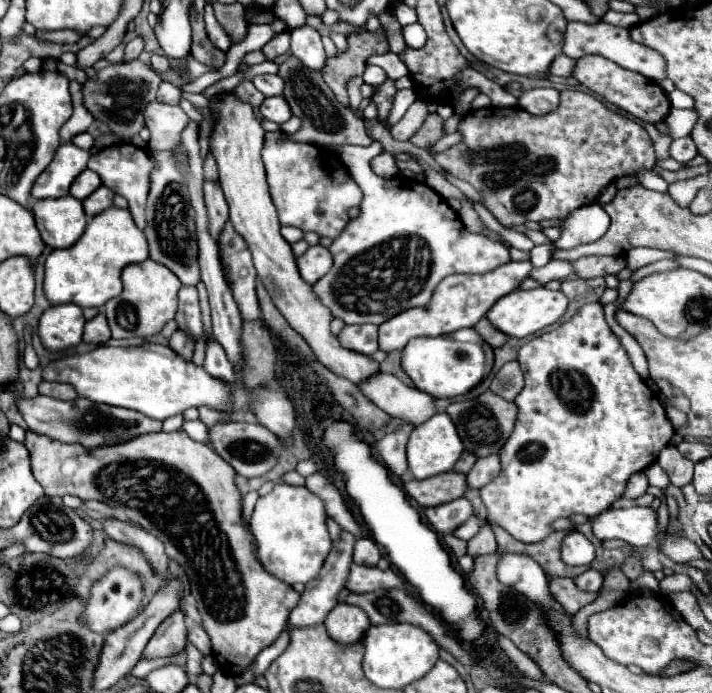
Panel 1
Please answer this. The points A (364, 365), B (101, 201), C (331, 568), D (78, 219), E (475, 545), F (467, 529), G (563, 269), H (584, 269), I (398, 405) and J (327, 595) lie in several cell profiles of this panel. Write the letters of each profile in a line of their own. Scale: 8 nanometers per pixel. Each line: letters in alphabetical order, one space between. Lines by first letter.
A
B
C J
D
E
F
G
H
I

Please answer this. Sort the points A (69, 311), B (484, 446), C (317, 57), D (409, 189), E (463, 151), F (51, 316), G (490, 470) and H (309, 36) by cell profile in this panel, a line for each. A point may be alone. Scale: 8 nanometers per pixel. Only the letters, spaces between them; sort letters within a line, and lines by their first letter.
A F
B
C H
D
E
G

